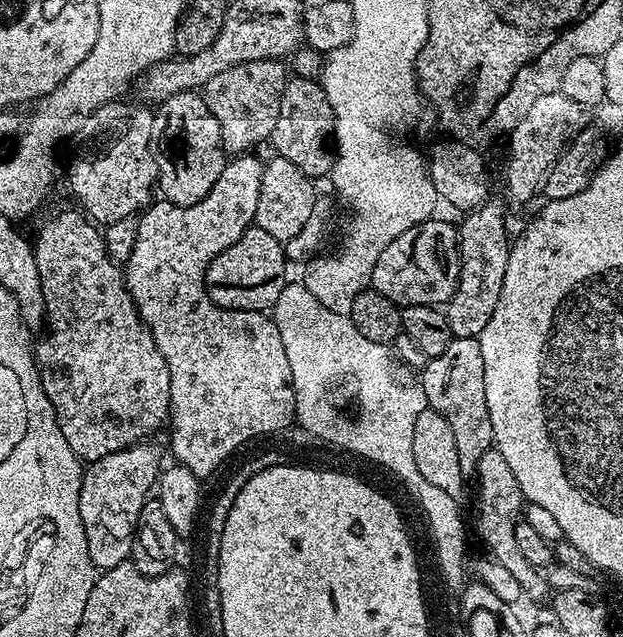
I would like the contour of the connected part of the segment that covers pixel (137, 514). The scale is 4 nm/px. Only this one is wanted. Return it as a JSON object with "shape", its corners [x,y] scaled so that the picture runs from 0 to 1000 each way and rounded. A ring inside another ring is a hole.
{"shape":[[[223,695],[183,711],[165,711],[133,741],[128,808],[138,843],[144,848],[144,876],[152,895],[186,890],[218,862],[228,797],[234,793],[241,768],[244,774],[257,749],[254,705],[241,697],[247,695]]]}

